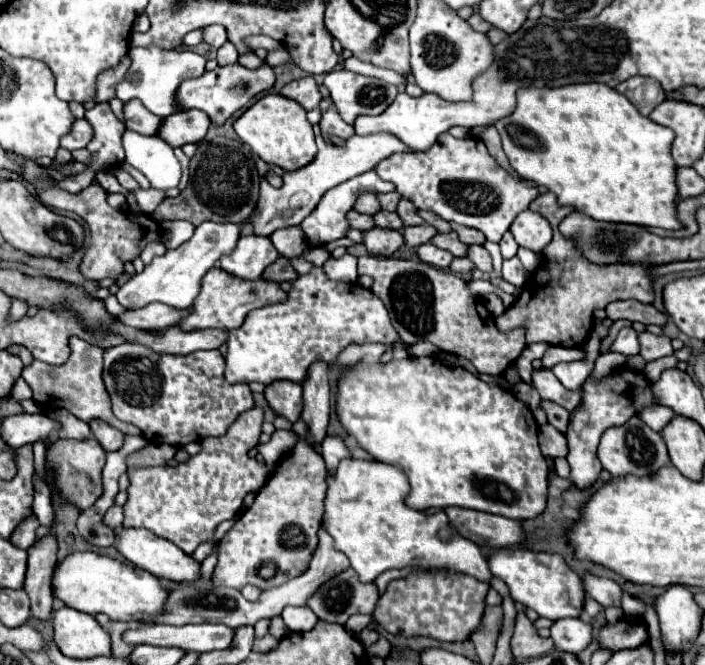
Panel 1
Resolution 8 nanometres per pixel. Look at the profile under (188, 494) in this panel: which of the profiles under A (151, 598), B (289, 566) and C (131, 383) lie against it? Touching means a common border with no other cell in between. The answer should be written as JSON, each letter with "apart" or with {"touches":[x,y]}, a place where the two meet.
{"A":"apart","B":{"touches":[262,485]},"C":{"touches":[229,426]}}

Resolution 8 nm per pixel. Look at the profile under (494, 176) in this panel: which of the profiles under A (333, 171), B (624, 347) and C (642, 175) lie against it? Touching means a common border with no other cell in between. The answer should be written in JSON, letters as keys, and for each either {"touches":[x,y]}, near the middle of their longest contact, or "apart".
{"A":{"touches":[391,156]},"B":"apart","C":{"touches":[530,181]}}

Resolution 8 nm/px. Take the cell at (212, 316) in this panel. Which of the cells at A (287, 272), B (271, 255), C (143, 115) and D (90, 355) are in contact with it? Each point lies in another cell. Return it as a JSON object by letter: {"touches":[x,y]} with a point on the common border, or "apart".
{"A":{"touches":[270,280]},"B":{"touches":[236,276]},"C":"apart","D":"apart"}

